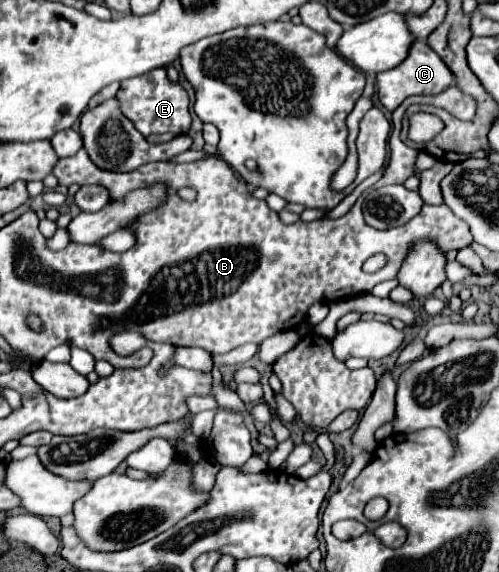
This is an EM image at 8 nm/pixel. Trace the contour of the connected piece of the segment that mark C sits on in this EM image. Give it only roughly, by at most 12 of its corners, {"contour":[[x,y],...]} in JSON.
{"contour":[[416,41],[404,65],[378,73],[388,111],[452,87],[454,73]]}

